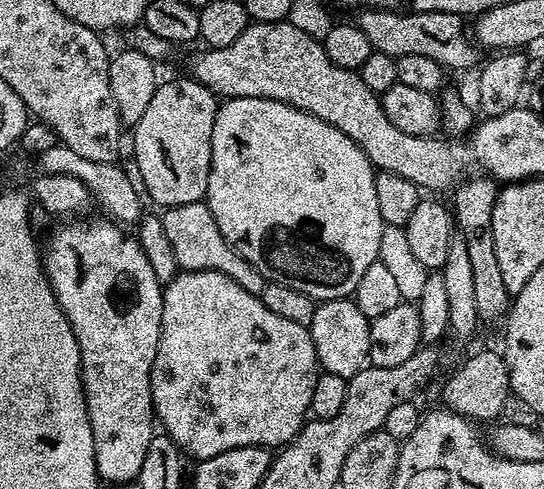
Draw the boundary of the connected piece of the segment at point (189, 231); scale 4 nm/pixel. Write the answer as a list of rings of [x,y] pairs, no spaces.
[[[206,201],[168,206],[162,211],[161,217],[165,237],[173,248],[173,256],[177,256],[180,271],[221,272],[229,276],[229,280],[237,280],[237,284],[241,284],[245,292],[262,295],[268,283],[267,279],[249,264],[249,260],[245,260],[228,244],[225,236],[221,236],[221,228],[217,228],[217,220],[213,220],[213,212],[207,207]]]

